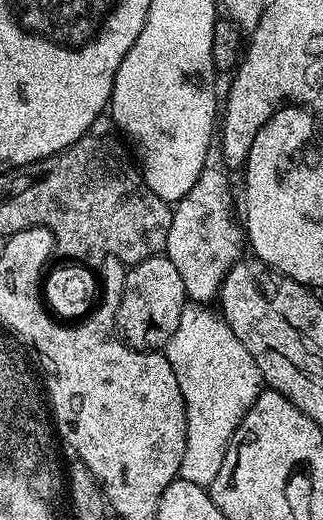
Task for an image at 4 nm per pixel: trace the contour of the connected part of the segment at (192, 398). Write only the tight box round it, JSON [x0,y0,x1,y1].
[166,304,262,488]

